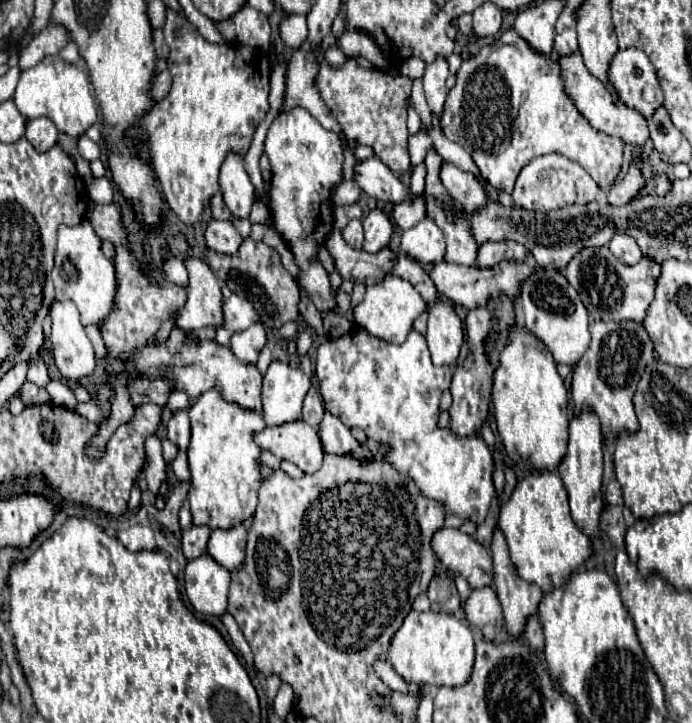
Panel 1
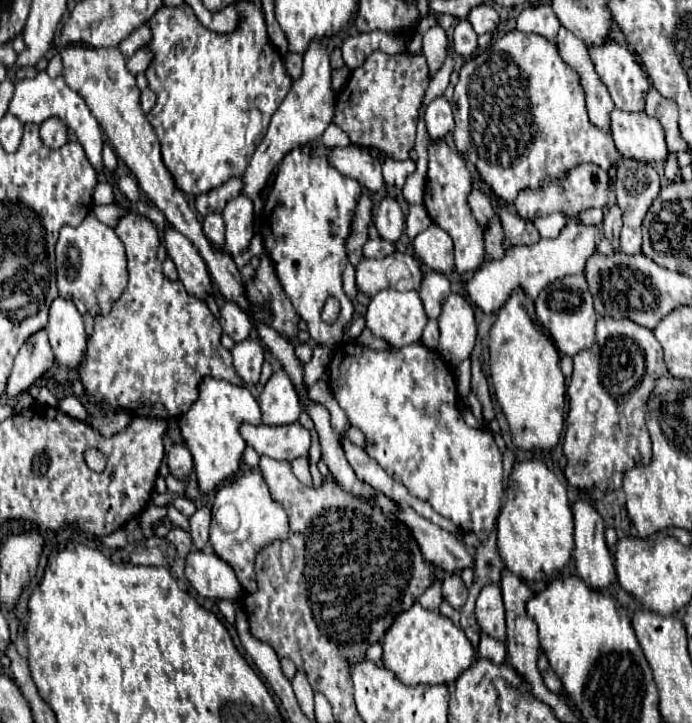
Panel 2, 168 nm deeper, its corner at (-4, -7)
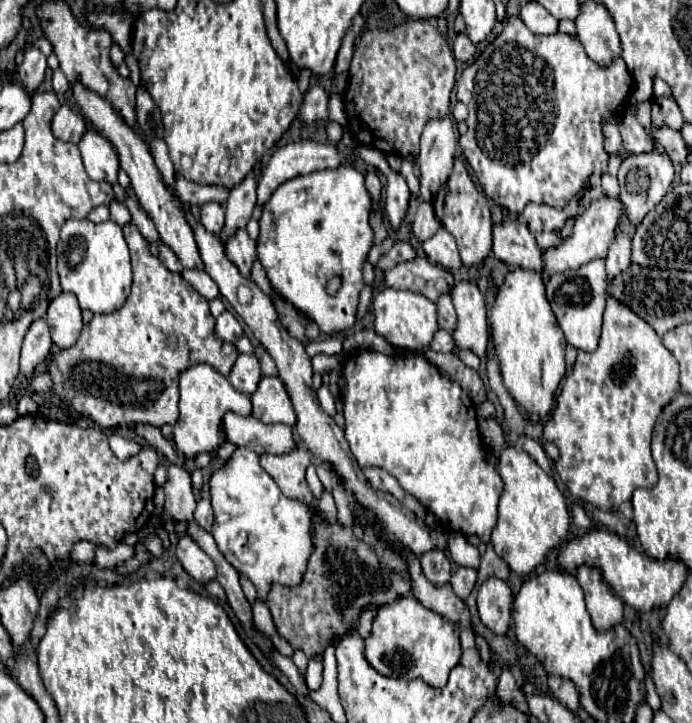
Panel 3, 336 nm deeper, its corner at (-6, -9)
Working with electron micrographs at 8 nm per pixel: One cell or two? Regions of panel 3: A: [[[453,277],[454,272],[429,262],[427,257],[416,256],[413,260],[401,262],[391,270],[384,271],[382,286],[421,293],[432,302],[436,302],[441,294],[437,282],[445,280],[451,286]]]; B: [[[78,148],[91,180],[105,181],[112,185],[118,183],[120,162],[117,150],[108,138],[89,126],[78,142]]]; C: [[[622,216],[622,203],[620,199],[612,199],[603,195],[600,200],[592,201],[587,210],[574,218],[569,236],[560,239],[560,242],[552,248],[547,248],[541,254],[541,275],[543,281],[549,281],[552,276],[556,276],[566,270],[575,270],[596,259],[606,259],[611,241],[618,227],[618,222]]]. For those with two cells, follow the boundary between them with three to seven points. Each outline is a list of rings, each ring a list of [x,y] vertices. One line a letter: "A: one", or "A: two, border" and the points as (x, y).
A: one
B: one
C: one

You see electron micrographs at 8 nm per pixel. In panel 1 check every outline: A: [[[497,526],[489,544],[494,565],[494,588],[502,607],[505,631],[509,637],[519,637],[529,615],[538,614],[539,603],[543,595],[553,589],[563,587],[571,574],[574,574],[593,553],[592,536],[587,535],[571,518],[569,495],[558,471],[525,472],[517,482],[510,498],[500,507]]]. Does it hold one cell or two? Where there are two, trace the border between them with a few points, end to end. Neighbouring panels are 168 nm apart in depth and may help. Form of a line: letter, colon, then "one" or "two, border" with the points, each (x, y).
A: two, border (498, 525), (506, 541), (510, 561), (516, 571), (526, 580), (534, 582), (544, 593)

